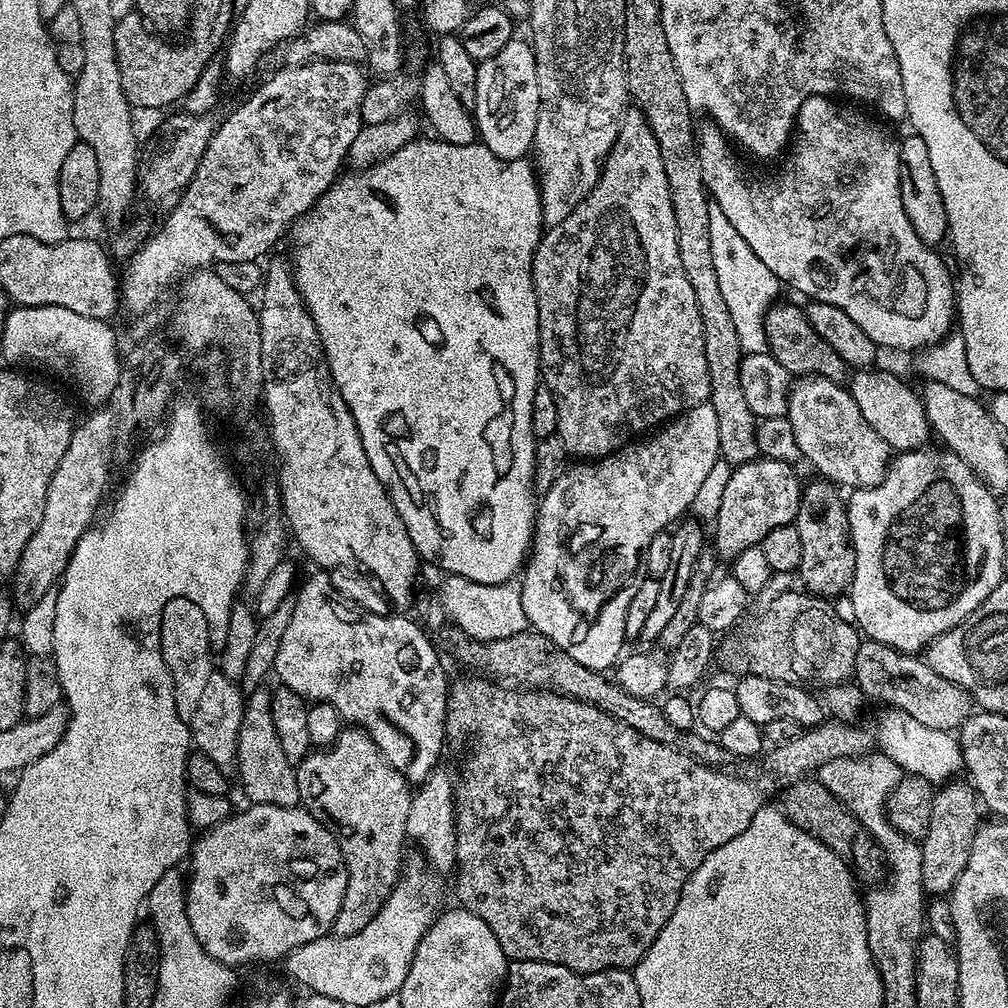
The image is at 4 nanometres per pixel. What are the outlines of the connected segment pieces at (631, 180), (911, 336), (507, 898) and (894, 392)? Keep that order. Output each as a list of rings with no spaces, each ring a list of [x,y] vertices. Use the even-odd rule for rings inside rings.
[[[639,110],[625,111],[620,133],[604,159],[604,168],[600,171],[594,190],[590,190],[590,194],[586,194],[586,198],[578,202],[574,210],[570,210],[570,214],[563,222],[558,222],[558,226],[547,229],[541,236],[532,263],[532,281],[538,302],[542,384],[556,396],[558,406],[556,435],[562,438],[569,457],[583,458],[591,462],[601,456],[608,456],[611,452],[624,447],[633,438],[663,425],[679,416],[681,412],[687,412],[688,409],[699,404],[709,403],[712,391],[710,374],[706,366],[706,338],[698,310],[698,298],[694,298],[694,286],[690,286],[690,278],[686,278],[686,270],[682,270],[682,258],[678,258],[678,230],[674,222],[670,186],[666,182],[666,166],[662,162],[658,142],[646,118]]]
[[[811,96],[802,102],[800,113],[796,116],[794,128],[794,139],[790,144],[790,151],[783,157],[784,165],[777,170],[773,176],[765,180],[756,180],[753,184],[744,181],[744,168],[740,160],[735,156],[733,145],[727,136],[715,126],[699,129],[696,149],[700,155],[702,166],[702,178],[705,189],[710,197],[711,203],[717,204],[726,214],[726,219],[734,225],[734,230],[742,234],[746,246],[766,262],[766,270],[776,275],[781,285],[793,288],[796,292],[808,296],[809,301],[830,302],[830,306],[838,306],[838,310],[846,310],[866,334],[881,349],[893,348],[896,352],[915,353],[921,348],[929,348],[931,344],[939,344],[945,336],[949,335],[954,328],[954,317],[956,316],[956,289],[954,287],[954,276],[948,273],[944,260],[939,256],[937,249],[930,244],[924,244],[918,234],[914,234],[914,226],[910,226],[910,218],[906,218],[906,209],[902,206],[902,190],[900,189],[900,146],[888,132],[883,132],[874,121],[844,104],[835,104],[835,99],[826,96]]]
[[[464,674],[461,680],[453,679],[451,681],[444,730],[451,743],[453,740],[456,744],[465,744],[468,747],[468,753],[460,760],[460,776],[458,772],[458,787],[456,788],[456,867],[454,877],[456,876],[456,896],[460,899],[457,901],[459,907],[478,918],[482,918],[482,922],[486,922],[486,926],[490,926],[490,930],[494,930],[494,938],[498,938],[498,942],[509,961],[550,962],[551,964],[566,966],[572,972],[583,973],[605,972],[611,968],[635,969],[637,962],[646,954],[646,950],[650,950],[654,938],[658,938],[662,926],[666,926],[670,914],[674,914],[674,906],[678,906],[682,886],[686,886],[690,874],[694,874],[694,870],[698,866],[702,866],[702,862],[714,850],[718,850],[718,846],[730,842],[730,838],[738,838],[738,834],[742,834],[742,830],[746,830],[746,826],[750,826],[750,822],[754,822],[754,814],[758,814],[758,810],[765,807],[766,804],[763,790],[754,781],[747,780],[744,776],[735,776],[732,772],[724,772],[728,770],[721,770],[710,764],[699,764],[693,756],[680,752],[673,745],[654,742],[654,738],[646,738],[642,734],[638,734],[638,730],[626,726],[626,722],[620,722],[618,718],[606,714],[598,706],[576,700],[572,696],[561,696],[560,693],[551,690],[517,690],[512,686],[501,686],[479,674]]]
[[[879,368],[859,369],[848,382],[848,389],[864,419],[870,423],[891,451],[902,453],[923,448],[932,436],[929,419],[921,395],[912,390],[898,375]]]

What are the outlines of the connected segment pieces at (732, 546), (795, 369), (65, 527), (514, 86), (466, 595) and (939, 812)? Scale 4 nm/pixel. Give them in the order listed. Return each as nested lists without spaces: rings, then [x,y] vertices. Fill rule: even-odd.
[[[757,458],[749,464],[733,467],[730,482],[723,493],[722,506],[714,519],[716,545],[714,551],[721,561],[731,562],[742,550],[760,545],[778,526],[793,523],[800,509],[802,480],[796,477],[796,468],[785,461]]]
[[[783,302],[773,304],[764,315],[764,333],[768,339],[767,351],[797,377],[821,376],[822,379],[830,379],[841,385],[849,379],[848,364],[842,362],[842,358],[838,358],[838,353],[830,347],[830,342],[826,342],[826,338],[820,338],[818,330],[810,326],[807,311],[803,307]]]
[[[108,410],[89,412],[92,413],[81,424],[79,421],[73,427],[70,446],[66,446],[66,454],[62,454],[62,462],[58,462],[58,470],[54,470],[54,478],[50,478],[50,490],[46,490],[46,510],[42,514],[42,522],[38,524],[38,530],[34,530],[16,567],[11,595],[19,607],[21,604],[21,609],[27,610],[30,606],[34,606],[34,602],[38,602],[38,598],[42,598],[42,594],[46,594],[48,588],[57,587],[58,581],[68,569],[74,546],[78,546],[82,534],[86,534],[86,530],[92,527],[97,519],[96,507],[99,506],[100,499],[108,488],[108,475],[112,472],[112,451],[118,443],[116,418]]]
[[[514,38],[494,58],[479,61],[474,109],[478,140],[499,160],[523,160],[531,153],[539,105],[538,70],[527,39]]]
[[[461,576],[444,578],[438,600],[451,625],[459,628],[468,637],[478,641],[496,641],[527,631],[529,627],[525,611],[522,610],[519,585],[513,581],[500,584],[471,582]]]
[[[956,778],[935,789],[930,806],[930,826],[926,826],[926,834],[919,841],[922,850],[922,882],[929,897],[943,897],[951,893],[962,870],[966,870],[966,862],[970,862],[970,846],[974,846],[976,831],[982,823],[980,812],[982,808],[971,783]]]

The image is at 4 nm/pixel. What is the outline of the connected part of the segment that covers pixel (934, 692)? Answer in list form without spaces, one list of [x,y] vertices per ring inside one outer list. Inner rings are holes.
[[[877,640],[861,641],[853,677],[862,696],[872,697],[884,703],[884,706],[904,712],[934,730],[955,731],[974,710],[974,701],[969,693],[935,673],[927,661],[878,643]]]

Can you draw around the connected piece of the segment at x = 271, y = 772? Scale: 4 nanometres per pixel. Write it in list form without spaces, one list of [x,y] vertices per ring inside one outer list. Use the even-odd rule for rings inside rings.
[[[257,690],[245,699],[241,726],[235,731],[234,765],[240,775],[240,784],[251,803],[295,808],[300,804],[296,769],[286,758],[278,742],[278,733],[274,731],[274,716],[270,714],[272,692],[264,691]]]

